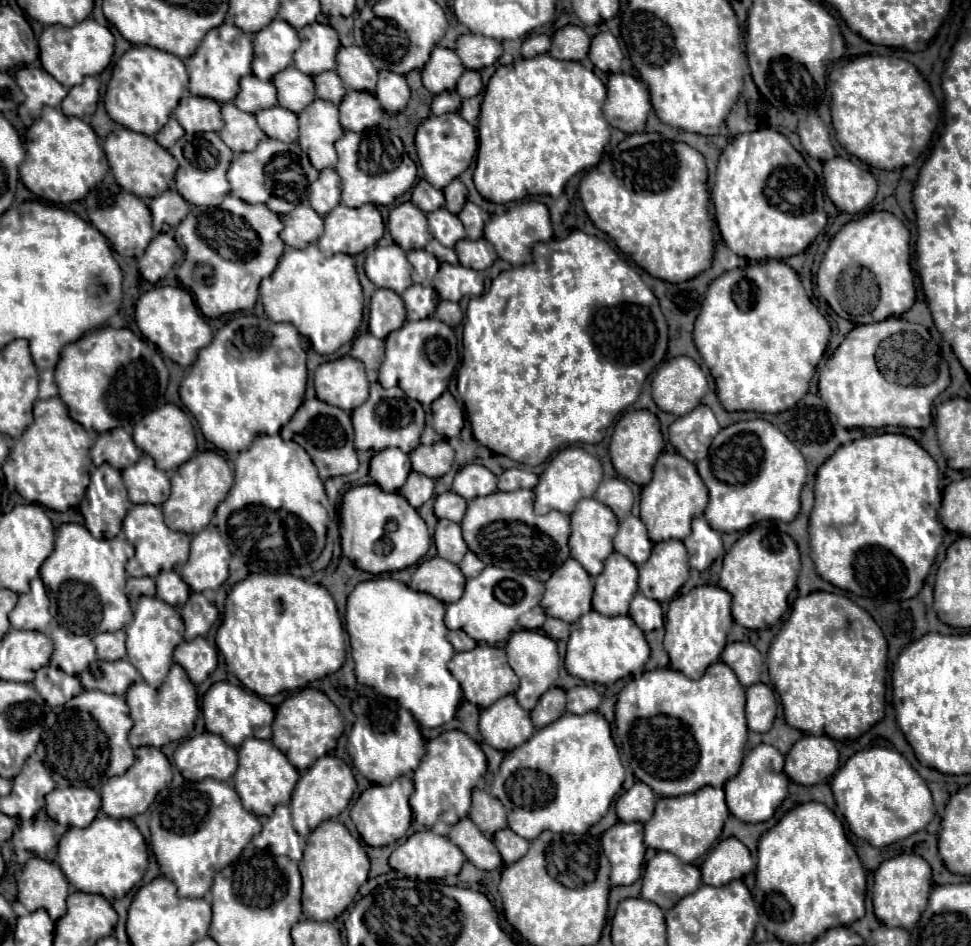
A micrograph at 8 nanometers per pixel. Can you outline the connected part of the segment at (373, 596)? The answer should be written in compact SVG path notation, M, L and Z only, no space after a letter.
M393 578L359 582L347 598L345 620L357 680L383 696L397 698L425 728L437 728L449 722L455 716L457 704L463 700L459 682L447 670L447 662L455 652L447 642L443 616L445 604L441 600L413 592Z

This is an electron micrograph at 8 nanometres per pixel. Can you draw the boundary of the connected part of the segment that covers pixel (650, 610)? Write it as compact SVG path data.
M637 592L635 598L631 600L629 616L633 616L635 624L643 632L649 632L649 630L663 626L663 610L661 610L659 602L653 598L647 598L643 592Z

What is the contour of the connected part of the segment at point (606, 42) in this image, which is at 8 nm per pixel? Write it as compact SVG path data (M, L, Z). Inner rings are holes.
M601 32L591 40L589 60L603 72L621 72L624 54L611 32Z

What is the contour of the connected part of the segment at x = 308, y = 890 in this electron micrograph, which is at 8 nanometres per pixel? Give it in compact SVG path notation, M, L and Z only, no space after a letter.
M325 820L309 834L305 856L299 864L299 868L303 872L303 912L311 920L335 920L353 902L355 894L359 892L359 886L363 882L367 882L369 858L365 854L365 848L361 846L361 842L357 838L353 838L351 832L339 820Z

